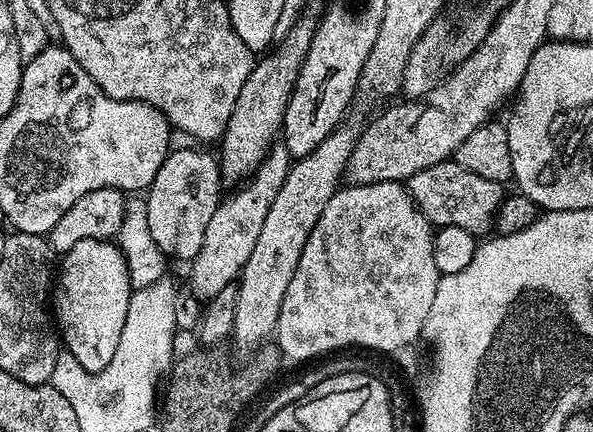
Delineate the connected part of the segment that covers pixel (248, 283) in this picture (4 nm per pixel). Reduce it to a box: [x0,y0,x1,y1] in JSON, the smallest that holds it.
[231,118,361,353]

